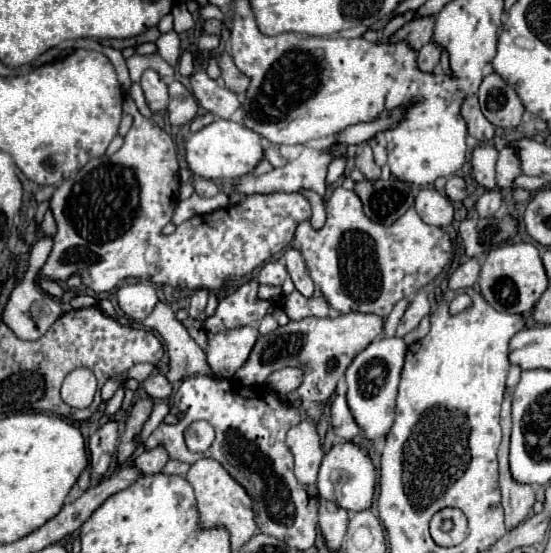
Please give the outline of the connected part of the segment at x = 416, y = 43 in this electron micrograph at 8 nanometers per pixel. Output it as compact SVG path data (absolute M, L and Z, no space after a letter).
M420 16L410 22L406 22L394 36L392 40L406 40L414 50L420 50L424 44L432 40L434 32L434 16Z

